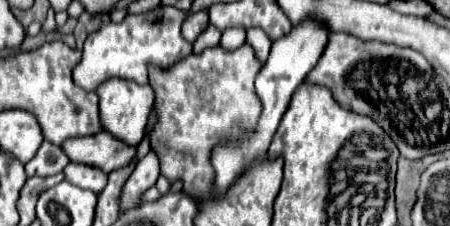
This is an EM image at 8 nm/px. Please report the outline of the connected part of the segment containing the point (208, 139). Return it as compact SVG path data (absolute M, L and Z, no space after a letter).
M243 44L235 52L225 52L221 46L203 50L201 54L191 54L181 64L175 64L169 70L149 68L149 84L155 90L155 110L159 116L157 126L151 132L151 148L157 152L161 162L161 174L175 182L183 178L183 188L187 192L209 192L209 148L221 140L221 136L229 136L229 132L239 132L241 126L253 128L253 120L257 120L257 112L261 112L261 104L257 104L257 94L253 88L253 80L259 72L261 64L253 56L253 50Z

